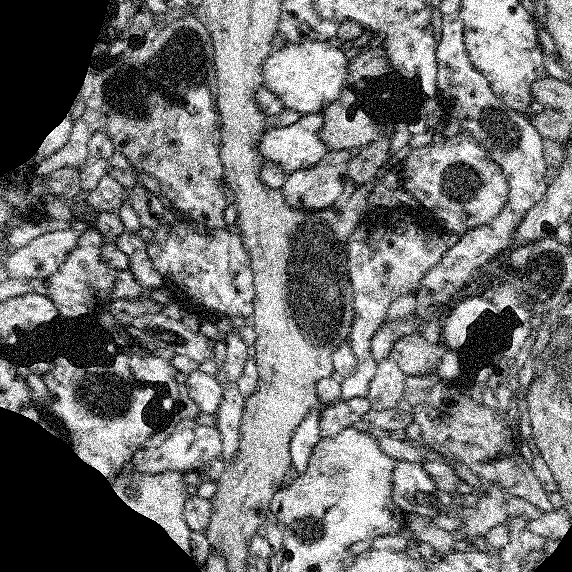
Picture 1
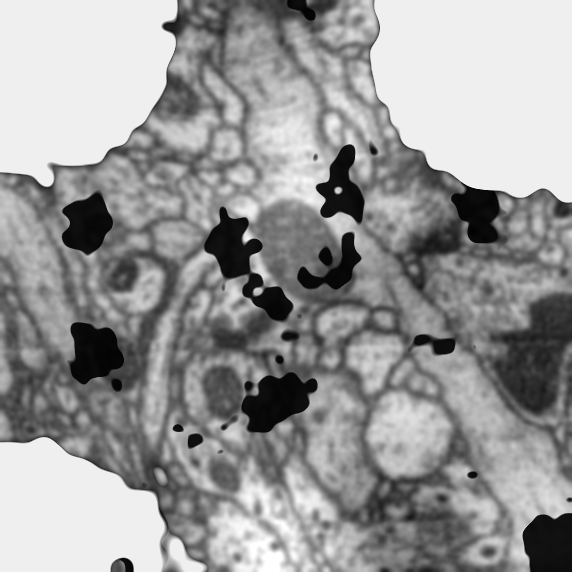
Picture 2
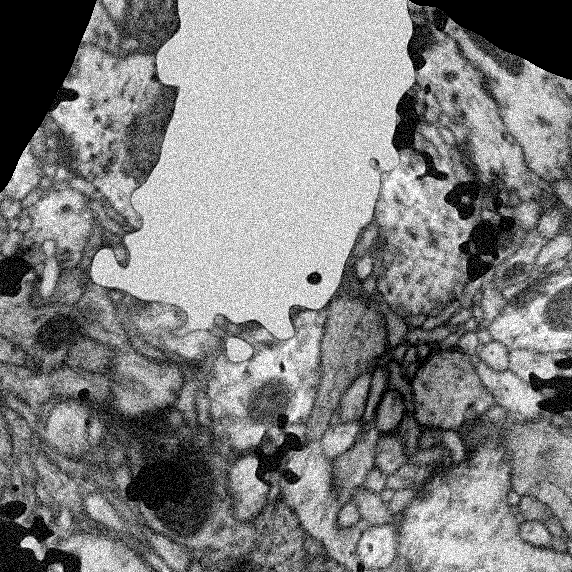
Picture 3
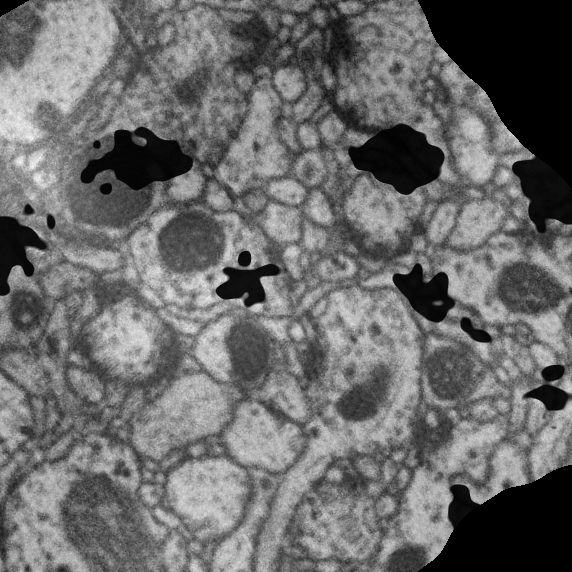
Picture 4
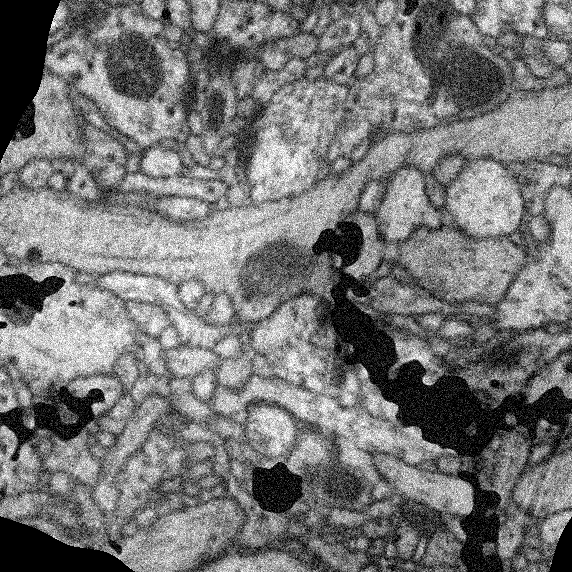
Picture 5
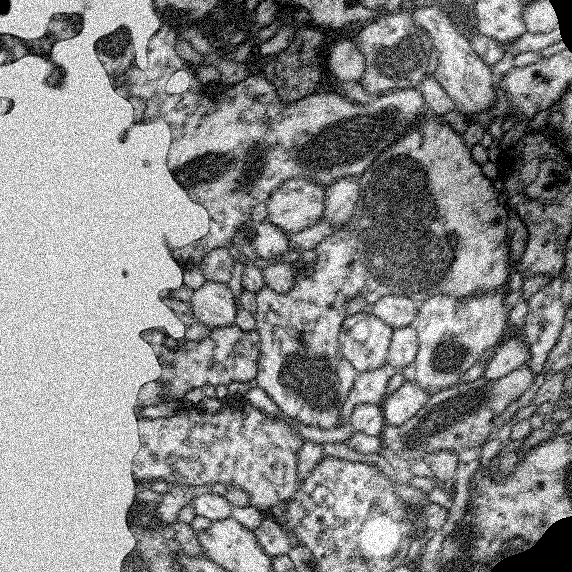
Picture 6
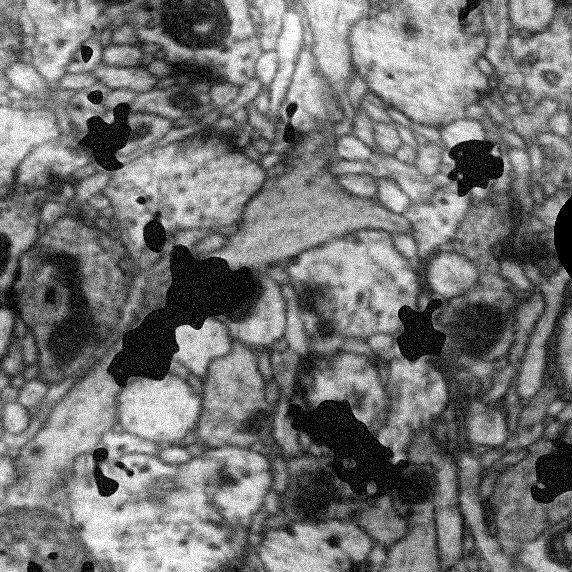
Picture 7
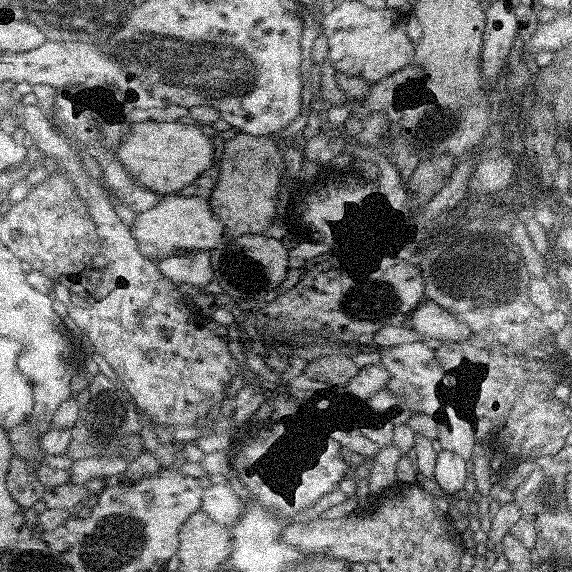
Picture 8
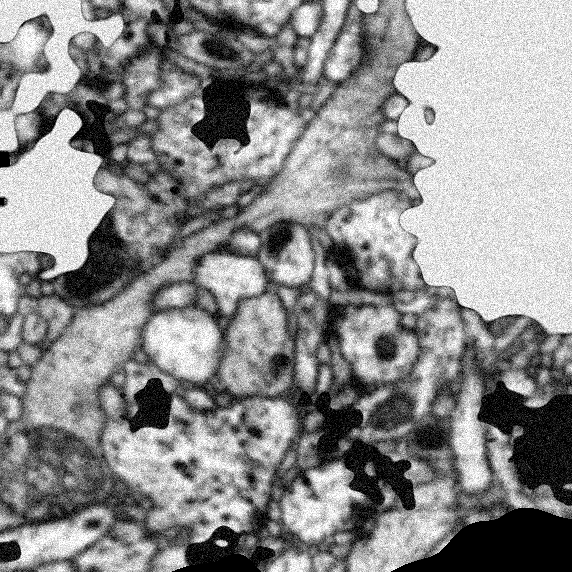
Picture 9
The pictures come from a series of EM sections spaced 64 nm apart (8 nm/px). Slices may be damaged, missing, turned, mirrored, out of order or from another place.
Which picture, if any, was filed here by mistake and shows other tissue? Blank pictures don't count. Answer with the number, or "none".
6

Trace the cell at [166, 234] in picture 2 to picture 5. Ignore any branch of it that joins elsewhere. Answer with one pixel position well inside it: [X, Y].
[232, 375]

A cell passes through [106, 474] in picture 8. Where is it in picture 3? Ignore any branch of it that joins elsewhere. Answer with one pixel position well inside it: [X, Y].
[558, 248]

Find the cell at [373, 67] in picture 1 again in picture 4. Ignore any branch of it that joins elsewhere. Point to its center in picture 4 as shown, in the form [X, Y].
[193, 407]

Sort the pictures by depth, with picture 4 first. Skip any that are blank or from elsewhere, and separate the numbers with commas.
4, 8, 3, 7, 9, 5, 1, 2

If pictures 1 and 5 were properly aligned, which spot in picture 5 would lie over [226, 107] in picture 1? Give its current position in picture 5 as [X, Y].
[438, 135]

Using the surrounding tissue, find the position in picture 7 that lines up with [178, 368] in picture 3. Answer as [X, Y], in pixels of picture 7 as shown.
[384, 372]

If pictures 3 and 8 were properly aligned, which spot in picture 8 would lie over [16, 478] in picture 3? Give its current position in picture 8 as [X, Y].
[571, 139]

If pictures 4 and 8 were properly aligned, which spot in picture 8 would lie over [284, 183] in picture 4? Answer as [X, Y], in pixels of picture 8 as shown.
[371, 393]

